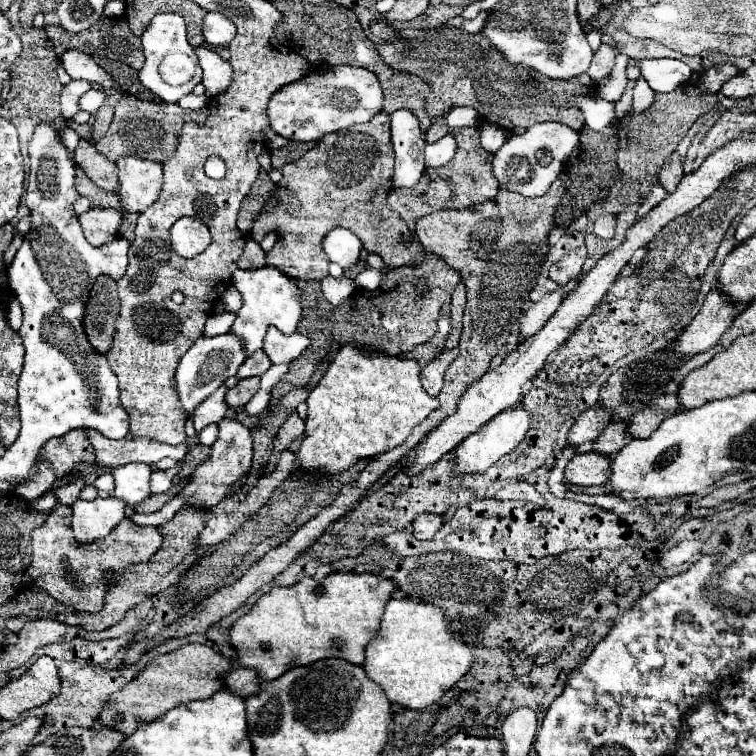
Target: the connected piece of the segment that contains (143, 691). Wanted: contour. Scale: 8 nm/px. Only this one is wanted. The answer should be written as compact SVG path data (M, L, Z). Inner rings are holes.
M188 643L176 651L160 655L160 665L148 663L142 675L130 681L130 685L126 685L122 691L114 693L114 697L110 697L108 703L102 707L98 723L118 733L130 735L134 733L140 721L154 721L180 703L206 699L214 695L216 691L222 689L224 675L228 671L230 671L230 661L224 659L220 653L200 643Z

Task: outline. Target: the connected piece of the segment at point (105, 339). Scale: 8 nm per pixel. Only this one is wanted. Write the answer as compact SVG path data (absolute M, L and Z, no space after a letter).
M100 275L92 287L92 293L84 309L84 333L96 353L106 355L114 341L114 329L118 319L120 299L116 293L116 281L112 277Z

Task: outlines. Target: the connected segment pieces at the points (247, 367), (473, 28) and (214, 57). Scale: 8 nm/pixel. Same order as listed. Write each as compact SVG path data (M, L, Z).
M260 349L260 351L256 351L256 353L252 353L252 355L246 357L246 361L244 361L244 365L238 369L236 377L238 377L238 379L254 377L254 375L266 373L268 369L270 369L270 359L268 359L266 353Z
M482 11L476 19L464 19L462 21L462 25L460 25L460 29L464 29L464 31L468 31L468 33L480 33L482 31L482 27L484 27L484 21L486 21L486 11Z
M196 47L196 53L198 53L198 63L200 63L202 71L204 71L202 83L206 87L206 97L214 99L218 93L224 93L230 87L234 69L216 51Z

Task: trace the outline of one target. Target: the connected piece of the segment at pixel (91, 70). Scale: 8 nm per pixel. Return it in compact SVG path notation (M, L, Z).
M66 51L62 55L62 63L64 63L64 69L66 73L72 77L72 79L86 79L94 85L100 85L104 89L118 89L120 93L124 93L116 81L86 53L82 51Z

